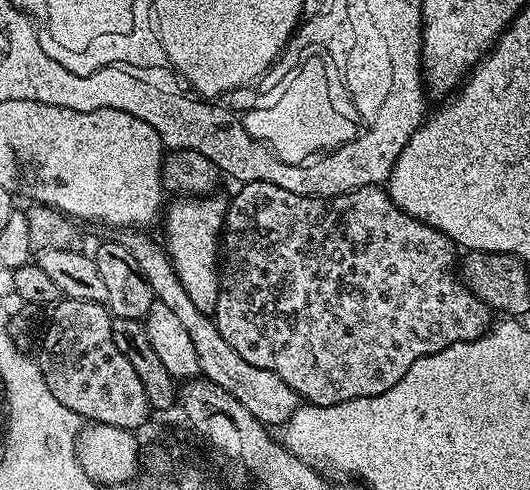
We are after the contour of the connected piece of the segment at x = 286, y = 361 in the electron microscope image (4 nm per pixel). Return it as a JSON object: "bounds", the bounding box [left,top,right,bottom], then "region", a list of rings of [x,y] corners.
{"bounds":[213,181,493,405],"region":[[[244,181],[236,189],[239,190],[236,191],[235,198],[230,198],[227,218],[223,221],[221,264],[217,270],[219,294],[213,320],[225,343],[229,343],[229,347],[233,347],[233,351],[237,351],[237,355],[241,355],[245,363],[253,363],[253,367],[265,367],[265,371],[281,375],[281,379],[285,379],[285,383],[289,383],[289,387],[293,387],[293,391],[304,402],[312,405],[336,405],[349,399],[381,395],[381,391],[389,391],[389,387],[393,387],[393,383],[397,383],[417,359],[433,355],[437,351],[445,351],[445,347],[453,343],[477,339],[492,324],[493,310],[484,301],[477,299],[471,288],[456,276],[455,242],[450,241],[441,231],[398,209],[392,203],[386,188],[366,185],[336,197],[293,195],[285,191],[285,187],[260,181]]]}

